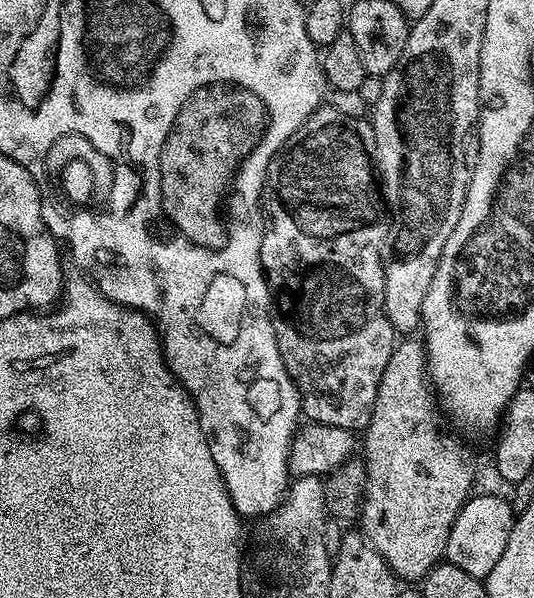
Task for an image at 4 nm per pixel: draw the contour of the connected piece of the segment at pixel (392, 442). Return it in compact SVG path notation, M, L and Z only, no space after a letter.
M417 336L402 337L393 347L393 355L391 360L387 360L387 368L383 368L371 420L363 431L366 482L359 505L360 533L368 538L379 556L383 556L385 563L401 580L424 579L425 573L442 561L451 524L463 504L474 493L469 450L459 439L441 431L441 418L443 419L443 414L427 369L425 343Z

